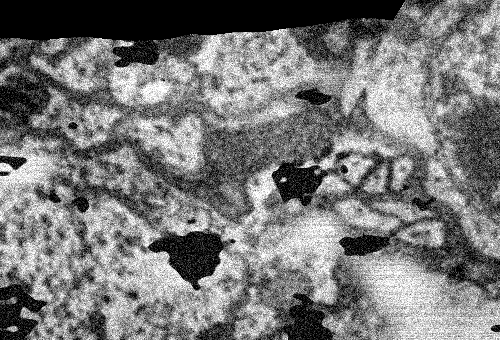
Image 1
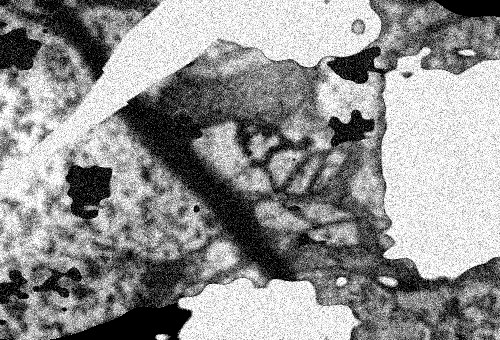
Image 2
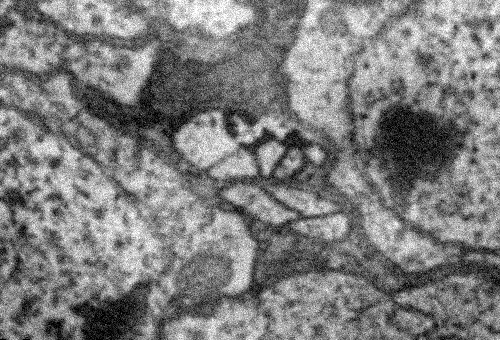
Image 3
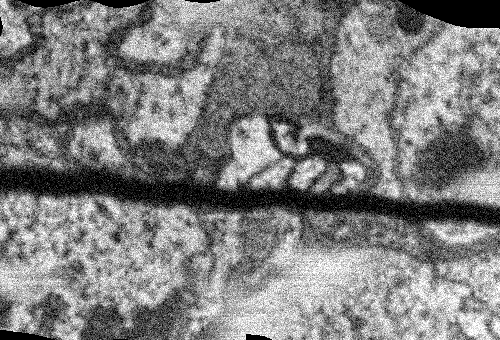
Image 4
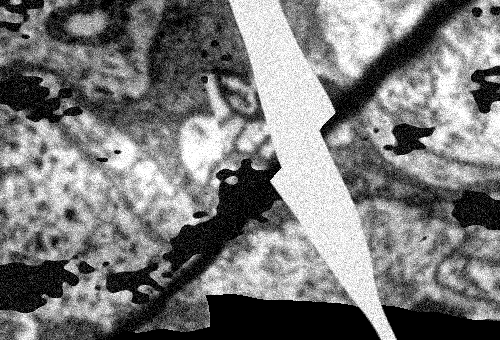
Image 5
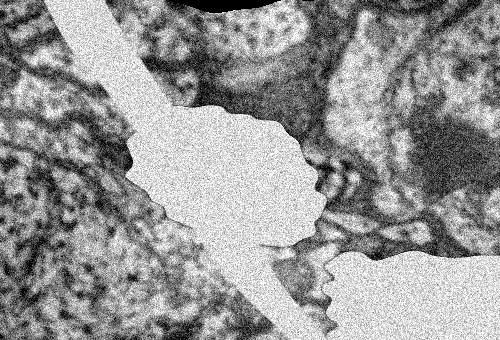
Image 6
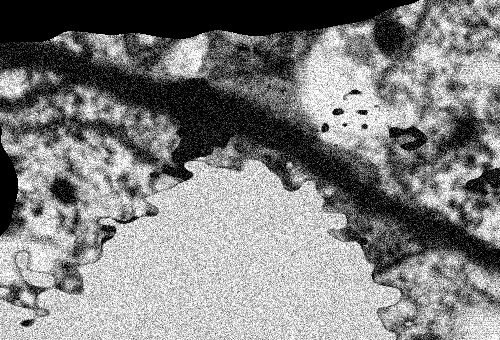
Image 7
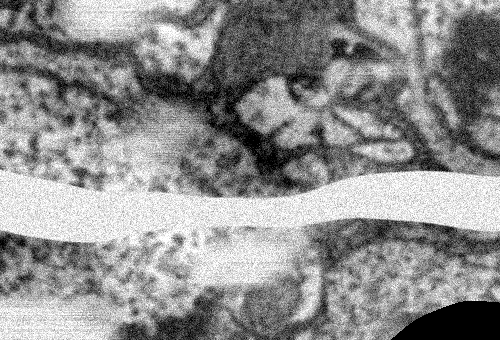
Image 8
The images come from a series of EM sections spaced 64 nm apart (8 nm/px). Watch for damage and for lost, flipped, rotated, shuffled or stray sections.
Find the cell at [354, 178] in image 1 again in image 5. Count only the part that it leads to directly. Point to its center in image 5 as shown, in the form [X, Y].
[254, 132]

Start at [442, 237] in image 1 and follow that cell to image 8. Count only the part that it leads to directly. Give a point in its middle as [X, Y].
[398, 153]

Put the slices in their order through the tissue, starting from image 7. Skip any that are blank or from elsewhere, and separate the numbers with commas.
7, 5, 4, 8, 3, 6, 2, 1

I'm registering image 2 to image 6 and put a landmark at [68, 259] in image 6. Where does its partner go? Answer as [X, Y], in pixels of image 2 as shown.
[114, 152]

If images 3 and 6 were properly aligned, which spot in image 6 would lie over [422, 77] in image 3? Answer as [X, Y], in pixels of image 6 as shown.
[463, 89]

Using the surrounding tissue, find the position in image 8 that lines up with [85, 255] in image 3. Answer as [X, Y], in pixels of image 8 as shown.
[152, 266]

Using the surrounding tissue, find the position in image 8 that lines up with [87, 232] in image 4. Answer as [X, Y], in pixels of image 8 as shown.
[110, 260]

